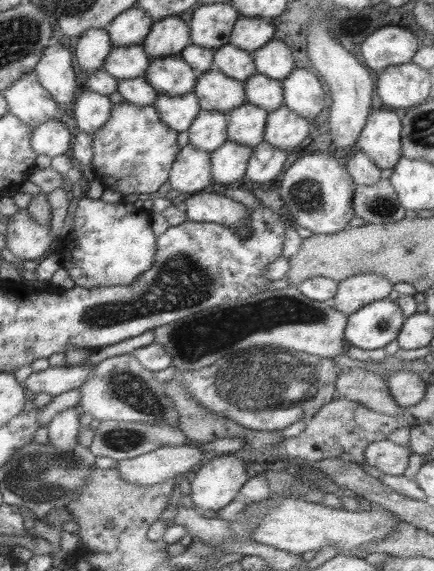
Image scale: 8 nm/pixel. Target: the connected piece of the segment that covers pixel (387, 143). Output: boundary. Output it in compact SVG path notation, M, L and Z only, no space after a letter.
M374 110L368 115L358 137L358 148L382 169L392 169L402 154L402 118L390 110Z

